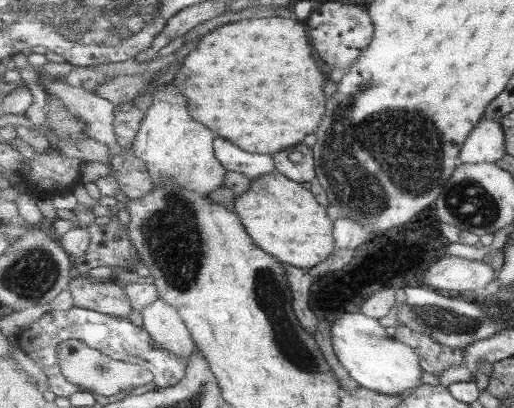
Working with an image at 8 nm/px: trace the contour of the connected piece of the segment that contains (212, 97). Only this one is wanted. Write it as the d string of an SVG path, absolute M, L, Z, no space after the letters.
M293 16L244 19L218 27L202 37L196 48L183 58L172 83L187 98L189 111L195 121L211 127L215 135L231 139L235 145L243 147L243 151L274 156L277 171L296 183L315 183L318 176L314 150L297 145L307 135L317 131L327 103L327 95L323 91L325 73L317 65L313 49L307 39L305 25Z

